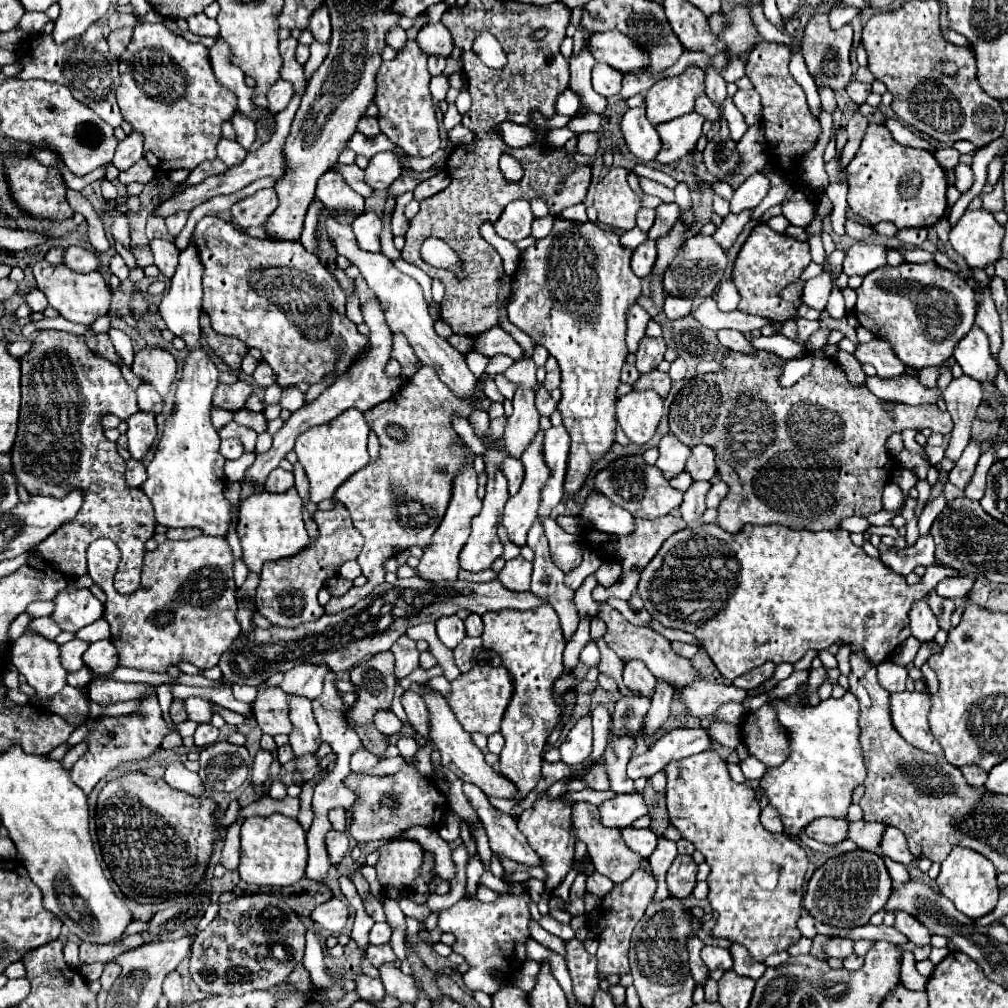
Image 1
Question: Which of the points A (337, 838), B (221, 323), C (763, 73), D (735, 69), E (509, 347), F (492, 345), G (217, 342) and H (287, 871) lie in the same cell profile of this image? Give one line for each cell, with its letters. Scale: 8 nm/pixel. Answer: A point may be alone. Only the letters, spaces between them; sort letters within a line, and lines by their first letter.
A
B
C
D
E F
G
H

